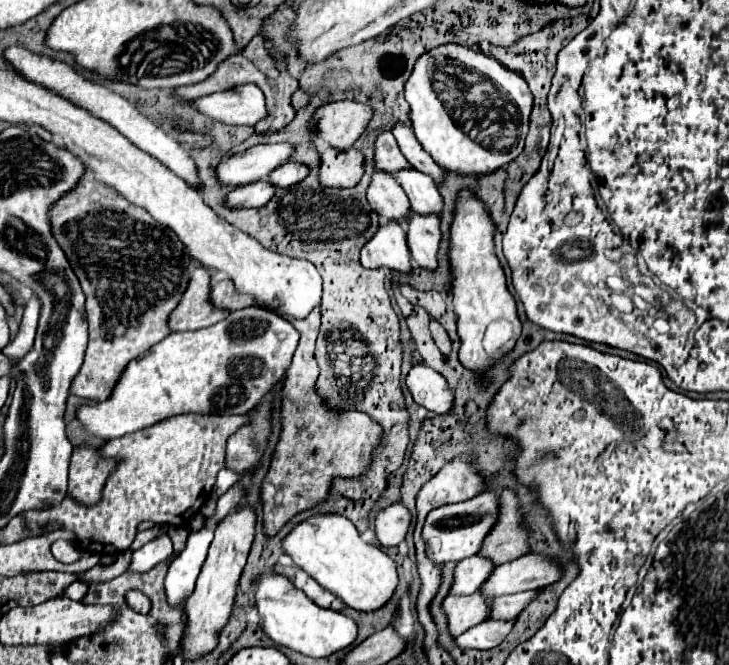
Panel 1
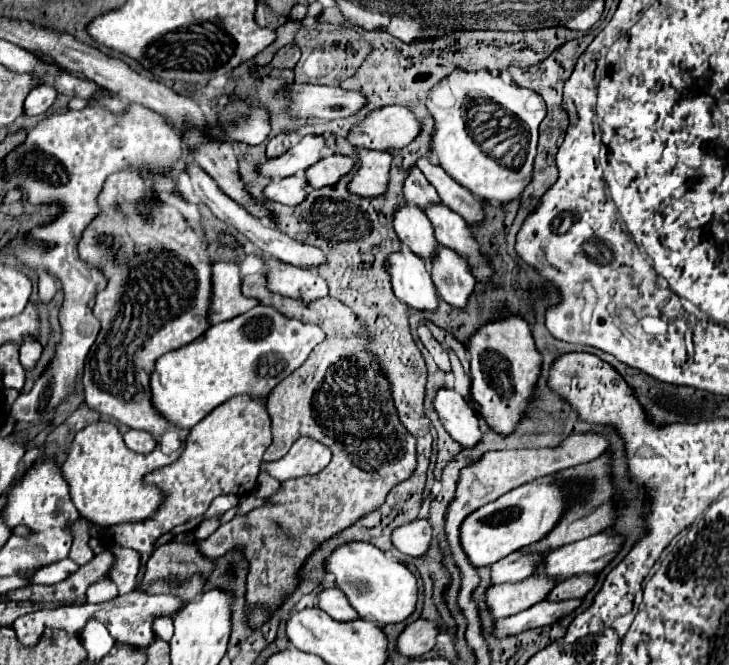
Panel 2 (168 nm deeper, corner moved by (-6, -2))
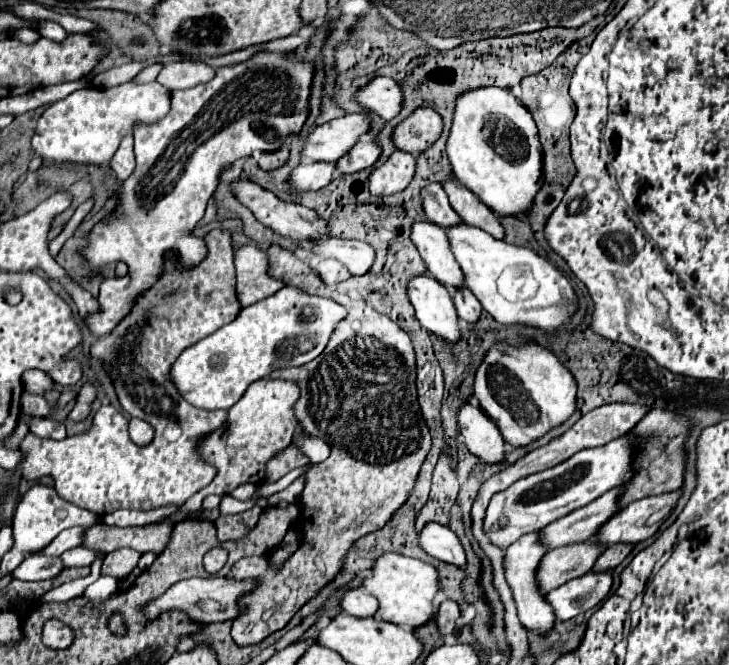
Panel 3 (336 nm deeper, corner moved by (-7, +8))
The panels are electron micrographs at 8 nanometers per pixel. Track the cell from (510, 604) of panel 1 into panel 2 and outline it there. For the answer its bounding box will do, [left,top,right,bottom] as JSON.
[546,574,596,600]

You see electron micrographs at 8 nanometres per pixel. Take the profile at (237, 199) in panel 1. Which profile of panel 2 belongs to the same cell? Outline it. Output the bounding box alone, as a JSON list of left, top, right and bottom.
[264,174,306,204]

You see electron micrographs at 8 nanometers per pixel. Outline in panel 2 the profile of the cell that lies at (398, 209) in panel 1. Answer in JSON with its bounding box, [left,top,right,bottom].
[394,202,438,260]

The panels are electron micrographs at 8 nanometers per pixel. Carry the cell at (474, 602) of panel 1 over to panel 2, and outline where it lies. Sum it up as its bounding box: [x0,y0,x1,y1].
[484,576,556,620]

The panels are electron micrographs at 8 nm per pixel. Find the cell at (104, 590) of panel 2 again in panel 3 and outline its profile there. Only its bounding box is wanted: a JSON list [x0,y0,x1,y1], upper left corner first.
[101,548,141,580]

